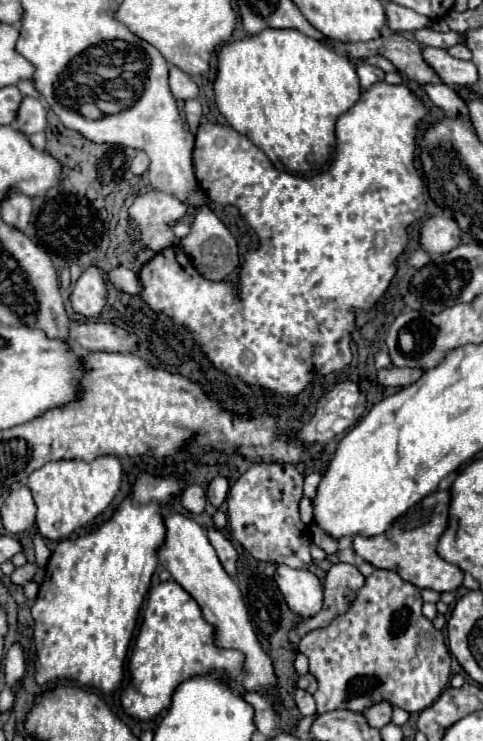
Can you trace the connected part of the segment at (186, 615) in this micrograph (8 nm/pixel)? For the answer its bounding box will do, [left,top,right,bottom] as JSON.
[120,580,244,722]

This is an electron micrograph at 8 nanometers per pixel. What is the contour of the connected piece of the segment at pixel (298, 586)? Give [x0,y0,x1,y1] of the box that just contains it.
[274,564,322,618]

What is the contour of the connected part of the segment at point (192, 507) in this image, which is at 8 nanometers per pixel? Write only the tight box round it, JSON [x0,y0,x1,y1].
[182,486,206,514]

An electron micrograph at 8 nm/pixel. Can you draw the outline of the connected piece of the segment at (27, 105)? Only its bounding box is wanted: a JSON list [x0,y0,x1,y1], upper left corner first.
[14,98,46,136]

